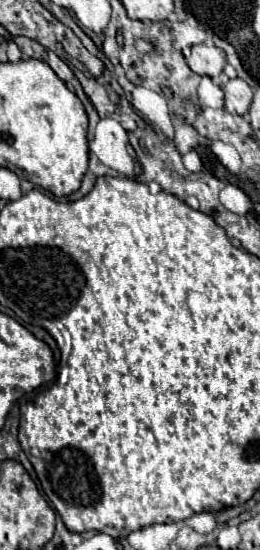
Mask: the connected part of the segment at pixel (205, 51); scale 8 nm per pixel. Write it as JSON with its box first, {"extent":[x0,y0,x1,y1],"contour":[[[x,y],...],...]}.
{"extent":[186,44,226,76],"contour":[[[196,44],[190,48],[186,62],[200,76],[218,76],[226,64],[226,54],[212,44]]]}

